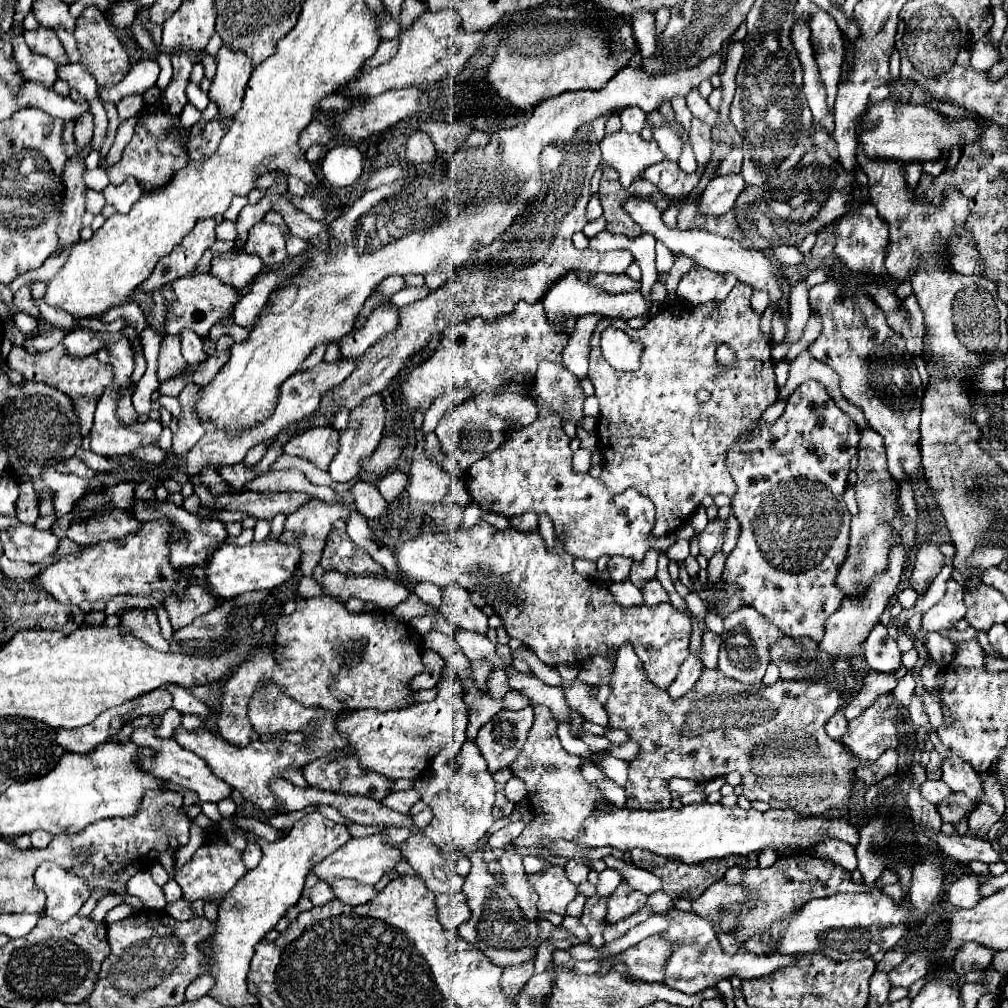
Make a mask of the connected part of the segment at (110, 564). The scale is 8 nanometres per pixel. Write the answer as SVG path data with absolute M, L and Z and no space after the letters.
M147 522L137 532L119 540L103 540L101 544L89 544L75 554L65 554L57 562L41 568L35 576L35 586L51 594L61 604L81 604L85 600L109 600L115 594L129 596L153 596L157 602L165 594L179 594L187 580L169 564L167 542L177 534L171 522Z

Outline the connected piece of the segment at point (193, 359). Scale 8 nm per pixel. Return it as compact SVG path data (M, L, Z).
M185 328L179 338L181 338L181 344L183 344L183 358L189 364L197 364L197 362L203 362L207 358L205 352L203 352L203 340L201 340L201 336L197 336L195 332L189 332Z

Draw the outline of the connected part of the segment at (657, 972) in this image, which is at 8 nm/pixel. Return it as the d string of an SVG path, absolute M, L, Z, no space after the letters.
M653 934L615 958L627 964L627 970L633 978L645 982L663 982L665 960L669 960L671 952L673 942L667 940L663 934Z

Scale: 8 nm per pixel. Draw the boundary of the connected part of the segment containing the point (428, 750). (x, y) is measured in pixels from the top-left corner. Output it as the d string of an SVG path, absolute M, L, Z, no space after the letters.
M445 670L437 682L435 700L389 712L355 710L347 716L341 716L335 726L339 732L349 734L349 742L357 748L357 756L363 768L375 770L391 780L417 780L431 768L433 758L449 744L453 736L463 736L465 742L467 706L463 702L463 686L457 676Z

